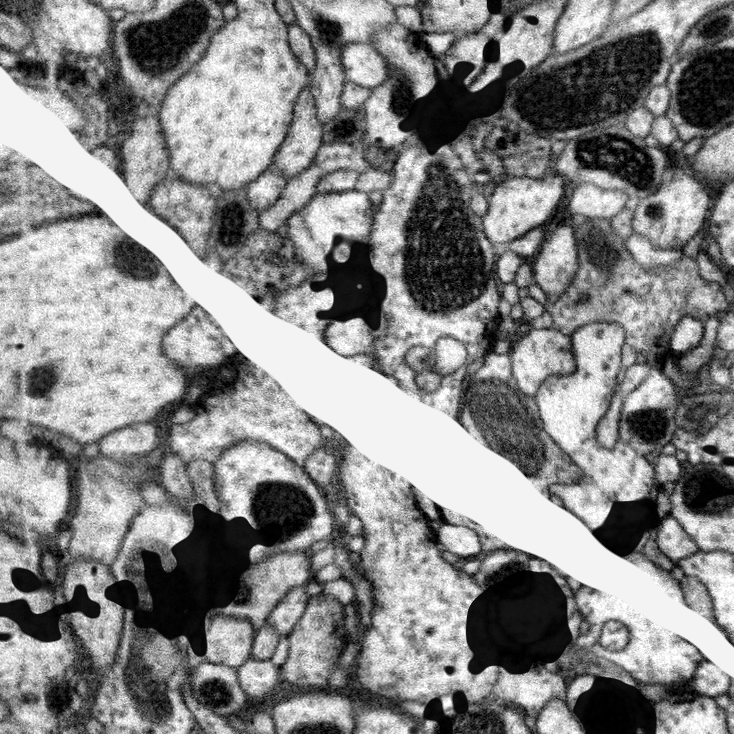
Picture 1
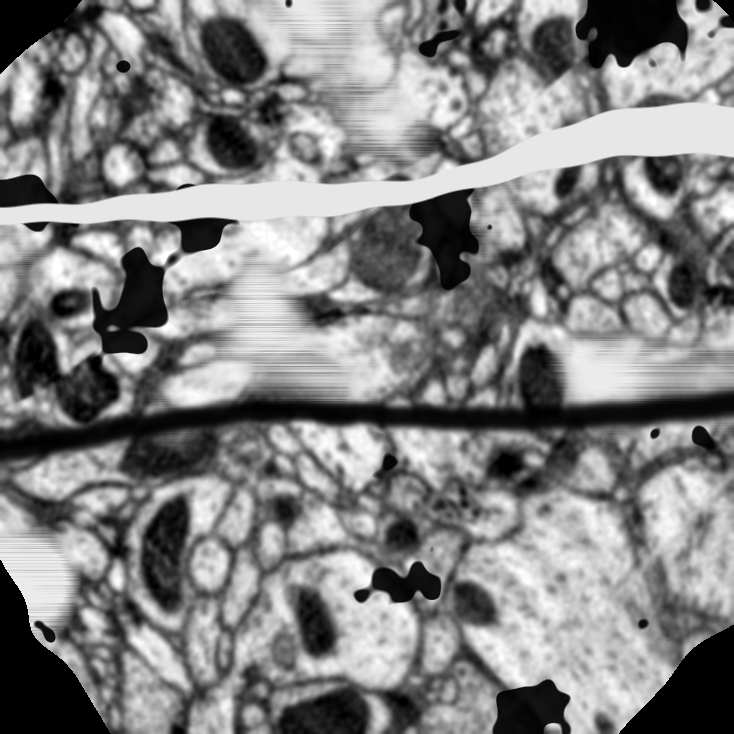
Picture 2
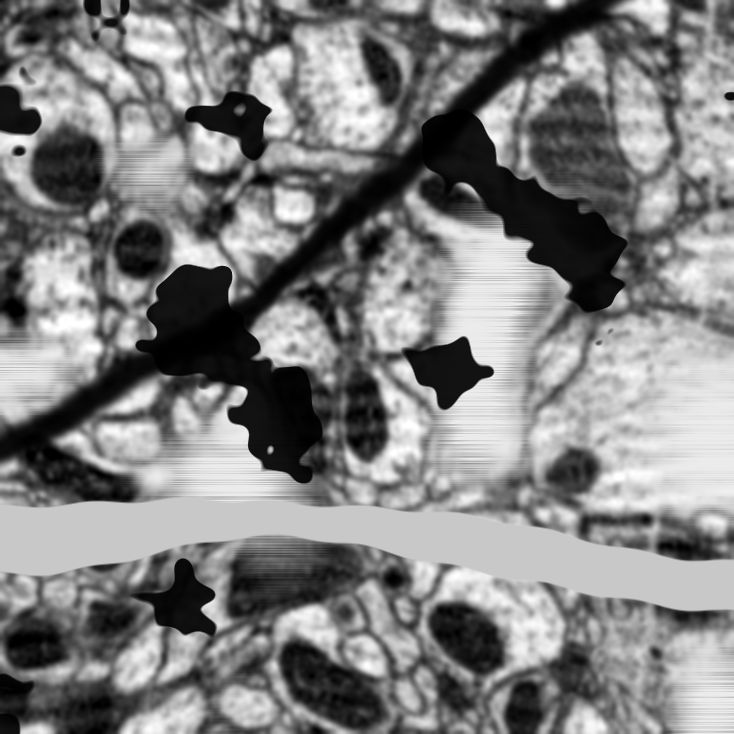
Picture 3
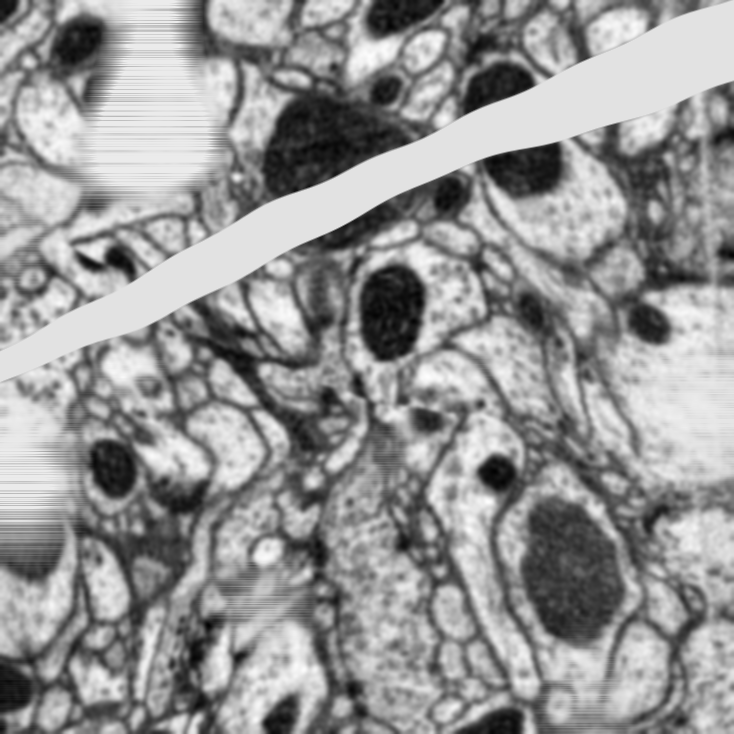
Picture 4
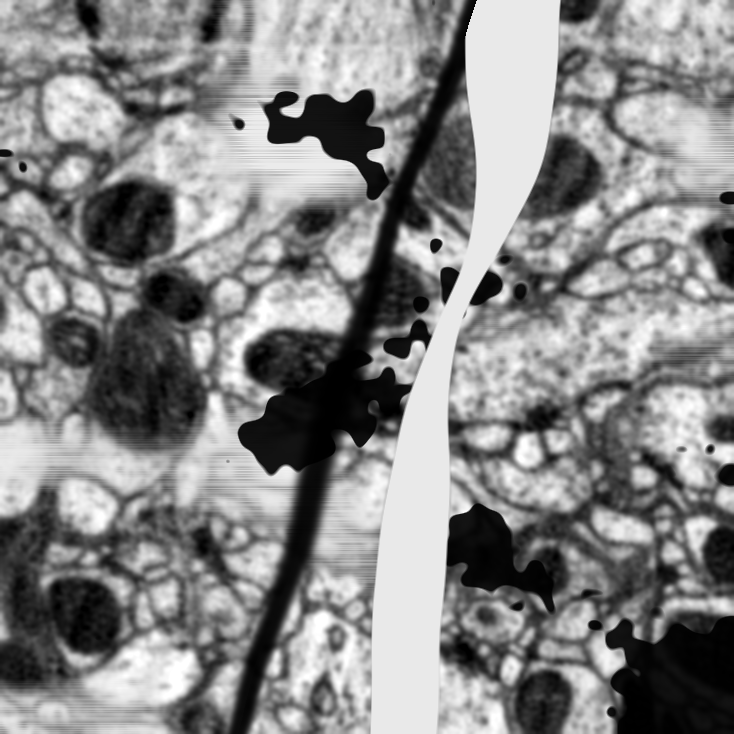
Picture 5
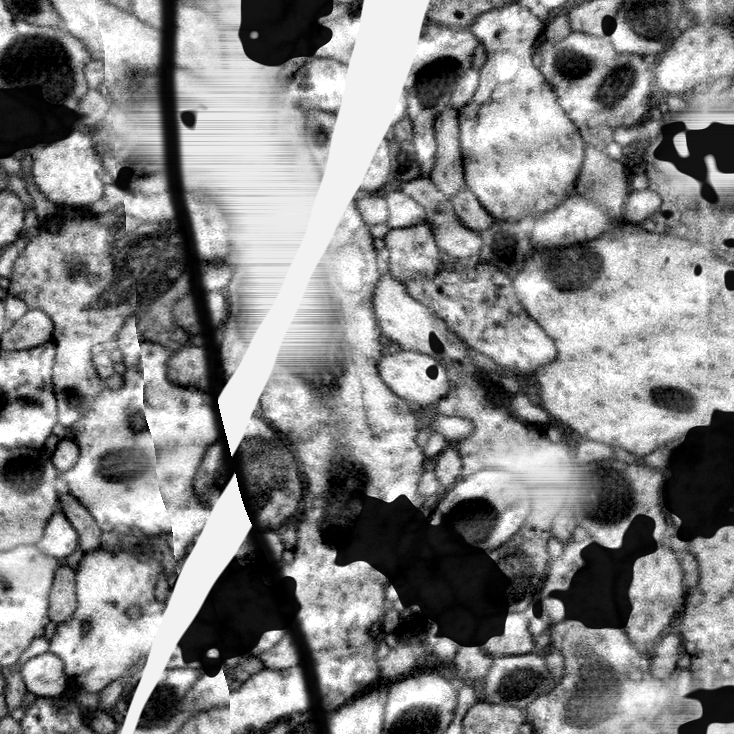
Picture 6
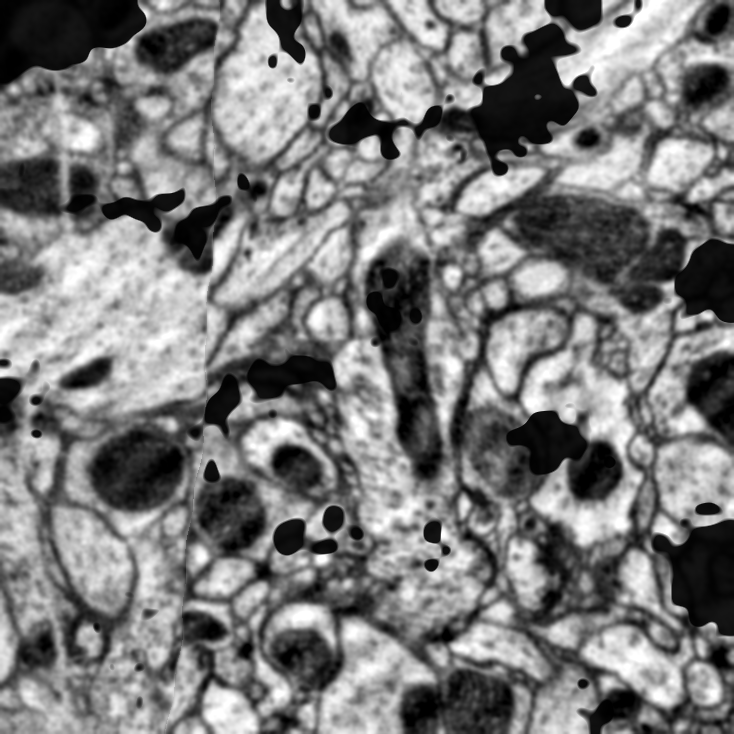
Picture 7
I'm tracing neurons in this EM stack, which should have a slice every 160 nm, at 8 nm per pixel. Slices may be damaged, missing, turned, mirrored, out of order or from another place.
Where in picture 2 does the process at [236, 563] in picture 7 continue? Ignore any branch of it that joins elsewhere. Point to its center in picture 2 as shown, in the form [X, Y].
[648, 314]

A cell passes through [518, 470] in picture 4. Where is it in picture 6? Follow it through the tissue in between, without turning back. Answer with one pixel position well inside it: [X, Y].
[480, 513]

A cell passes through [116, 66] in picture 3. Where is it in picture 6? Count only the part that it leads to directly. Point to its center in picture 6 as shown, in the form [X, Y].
[7, 611]

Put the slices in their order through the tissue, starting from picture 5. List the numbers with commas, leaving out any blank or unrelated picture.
5, 4, 3, 2, 1, 6, 7

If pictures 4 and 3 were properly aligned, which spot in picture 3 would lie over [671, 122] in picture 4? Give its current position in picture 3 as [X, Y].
[606, 720]

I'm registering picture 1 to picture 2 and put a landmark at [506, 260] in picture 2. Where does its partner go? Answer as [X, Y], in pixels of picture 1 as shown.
[381, 541]

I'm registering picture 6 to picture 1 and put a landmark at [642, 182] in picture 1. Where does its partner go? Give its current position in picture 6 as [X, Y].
[108, 166]

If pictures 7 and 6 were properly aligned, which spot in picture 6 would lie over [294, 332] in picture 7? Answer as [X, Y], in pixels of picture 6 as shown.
[450, 378]

